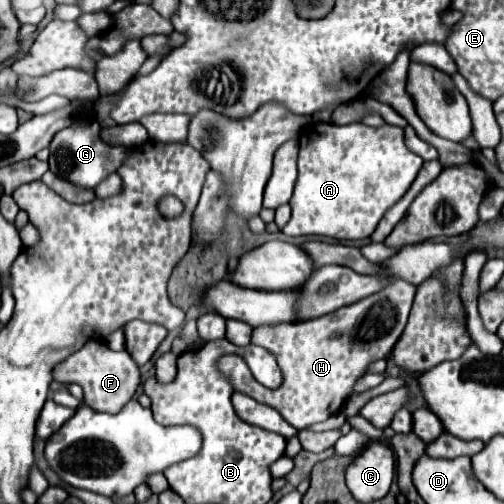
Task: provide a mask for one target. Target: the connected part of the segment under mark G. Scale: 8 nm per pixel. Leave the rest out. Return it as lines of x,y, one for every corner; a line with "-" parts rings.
75,124
73,128
65,128
55,134
49,150
49,170
57,174
59,178
79,186
93,190
97,184
101,184
109,174
117,172
117,168
125,162
125,158
131,154
129,148
111,148
99,138
99,124

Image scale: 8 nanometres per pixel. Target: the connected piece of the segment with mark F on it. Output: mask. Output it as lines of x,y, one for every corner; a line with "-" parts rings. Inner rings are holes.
89,340
81,350
67,356
53,368
53,380
75,382
83,388
83,402
97,410
117,414
141,386
141,370
129,352
113,352
103,340

